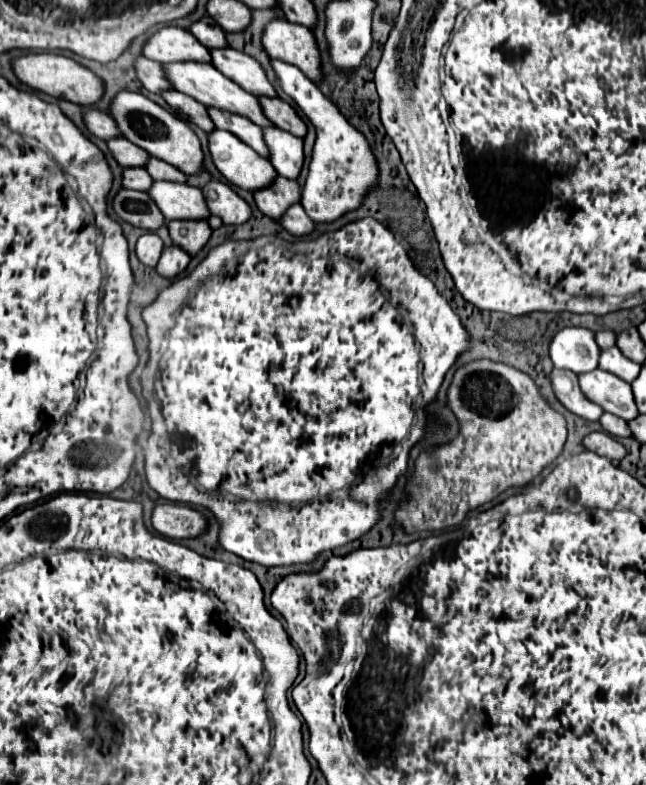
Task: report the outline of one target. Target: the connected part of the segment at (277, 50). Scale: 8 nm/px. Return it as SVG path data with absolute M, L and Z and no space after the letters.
M276 19L266 27L262 45L272 59L298 67L312 81L318 81L322 77L320 49L314 33L306 27L290 23L286 19Z

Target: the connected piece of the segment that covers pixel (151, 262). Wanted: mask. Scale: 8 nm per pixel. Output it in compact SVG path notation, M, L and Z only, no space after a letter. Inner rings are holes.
M144 233L138 243L136 243L136 255L140 259L140 263L148 265L148 267L156 267L160 255L162 255L162 239L156 233Z

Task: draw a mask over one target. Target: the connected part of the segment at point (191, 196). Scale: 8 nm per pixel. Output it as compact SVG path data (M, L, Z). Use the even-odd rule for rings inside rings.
M156 181L148 191L156 201L166 221L172 219L208 219L210 209L206 209L206 199L198 187L188 183L172 183L172 181Z

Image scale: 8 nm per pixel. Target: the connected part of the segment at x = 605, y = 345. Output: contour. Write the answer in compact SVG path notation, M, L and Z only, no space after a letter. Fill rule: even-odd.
M606 329L606 331L598 331L596 333L596 343L600 345L600 349L610 349L616 345L616 333Z

